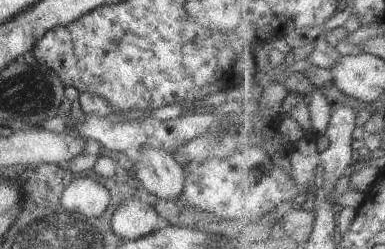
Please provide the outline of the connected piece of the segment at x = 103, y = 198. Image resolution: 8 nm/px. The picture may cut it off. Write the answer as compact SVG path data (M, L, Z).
M80 177L72 179L62 191L60 202L65 209L96 218L109 203L110 193L106 187L95 181Z

